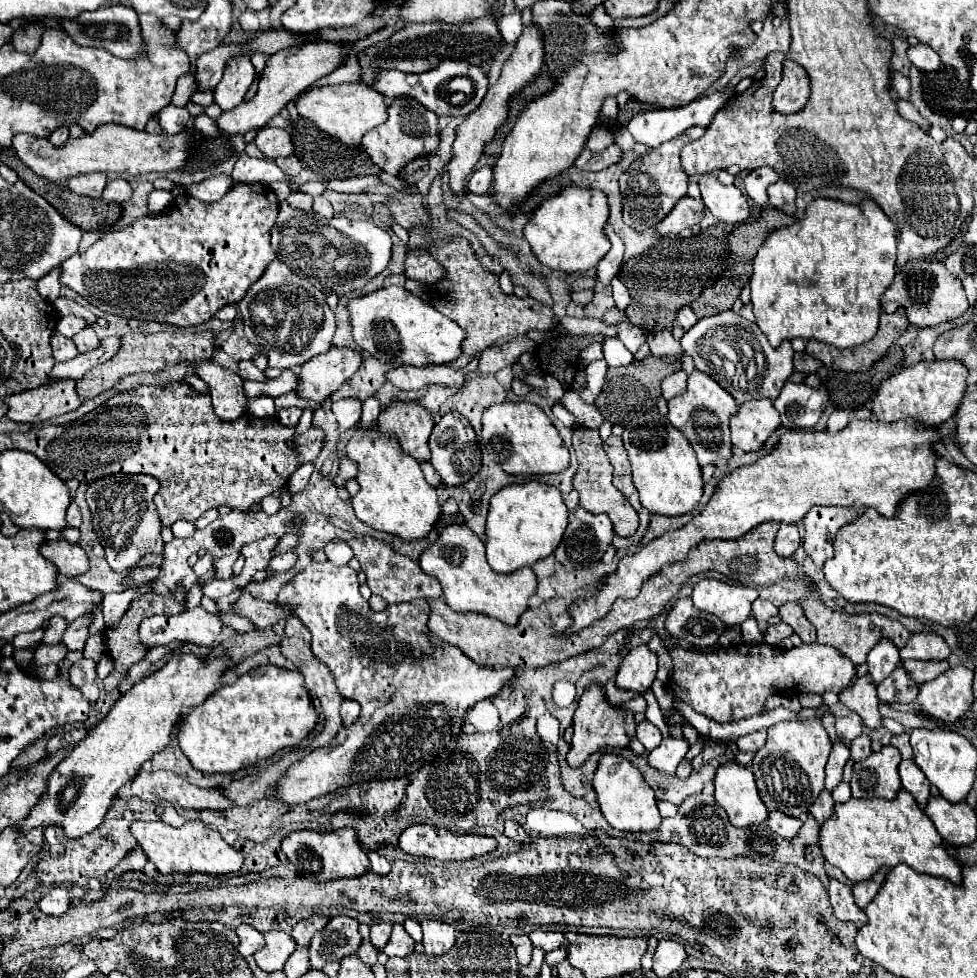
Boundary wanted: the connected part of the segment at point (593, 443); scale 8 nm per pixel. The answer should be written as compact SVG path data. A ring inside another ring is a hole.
M577 427L573 431L573 449L579 461L579 469L573 477L573 487L579 493L579 505L585 507L591 513L607 513L613 521L615 533L621 537L629 537L637 531L639 527L639 517L637 511L631 507L627 497L613 485L613 467L607 459L607 453L603 451L603 441L599 437L597 429L589 427Z

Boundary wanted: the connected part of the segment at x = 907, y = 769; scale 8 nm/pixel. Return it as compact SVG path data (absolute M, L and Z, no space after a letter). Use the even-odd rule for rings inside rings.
M903 761L899 765L899 775L901 775L901 785L905 791L909 791L917 805L925 809L925 803L929 799L929 781L927 777L919 771L919 767L913 761Z

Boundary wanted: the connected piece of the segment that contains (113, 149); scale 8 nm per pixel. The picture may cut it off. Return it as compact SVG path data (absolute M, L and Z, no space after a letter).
M101 125L93 133L85 133L77 139L69 137L65 145L55 147L49 139L33 137L27 133L19 133L13 137L13 149L17 151L19 159L31 167L37 175L53 181L63 183L75 175L95 173L95 171L113 171L113 173L127 173L127 175L141 175L141 173L169 173L179 171L185 161L189 147L193 145L193 131L183 131L179 135L167 133L145 133L123 125Z

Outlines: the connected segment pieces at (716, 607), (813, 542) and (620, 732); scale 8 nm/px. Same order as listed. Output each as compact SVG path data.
M703 579L695 583L691 599L701 611L717 615L723 623L741 625L751 615L751 605L759 591L747 585L725 583L719 579Z
M813 507L805 517L805 535L803 535L803 547L807 555L821 567L825 559L833 557L833 539L835 533L851 523L859 515L857 509L849 507Z
M591 683L585 687L579 707L573 717L573 741L571 741L571 751L567 753L567 763L573 767L579 767L591 753L603 749L603 747L627 747L629 739L635 735L635 719L633 711L621 709L619 705L611 705L605 697L605 691L601 685Z

